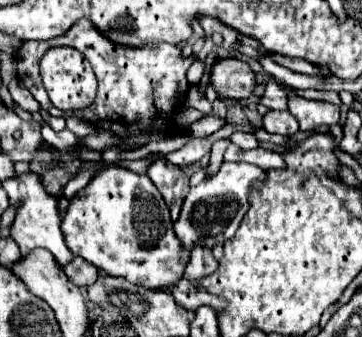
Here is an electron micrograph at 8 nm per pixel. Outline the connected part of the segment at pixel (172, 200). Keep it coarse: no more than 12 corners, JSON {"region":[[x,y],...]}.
{"region":[[166,159],[150,163],[146,175],[170,207],[172,221],[188,195],[188,175]]}

